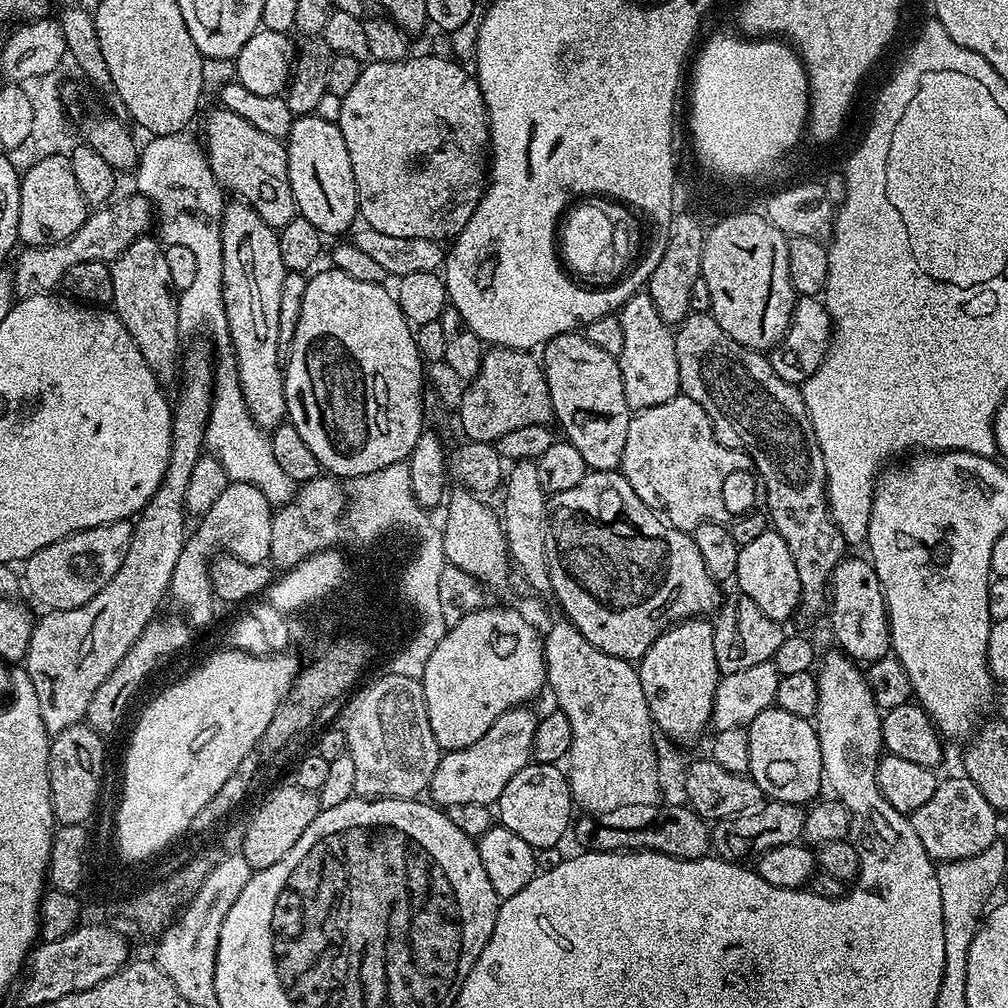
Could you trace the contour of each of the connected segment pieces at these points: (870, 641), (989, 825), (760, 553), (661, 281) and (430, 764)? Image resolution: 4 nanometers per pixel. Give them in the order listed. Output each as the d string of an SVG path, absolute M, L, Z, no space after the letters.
M863 555L852 556L840 561L832 571L830 581L830 612L832 608L832 636L837 640L839 651L857 662L871 662L889 655L892 639L888 629L888 607L884 601L882 582L878 582L878 574L874 570L871 559Z
M963 774L952 776L949 780L941 779L931 798L923 806L918 806L910 819L914 834L918 834L918 838L922 838L922 846L926 846L926 854L936 862L980 855L998 840L996 809L986 802L982 790L978 790L978 786L974 786L974 782L970 782Z
M775 530L762 533L758 538L754 538L754 542L740 545L734 584L771 620L787 622L800 608L798 566L794 566L794 554L790 554L790 546L786 546L784 539Z
M677 211L668 223L668 234L662 244L664 253L654 274L650 274L646 291L654 302L654 310L662 314L669 326L679 326L690 314L690 290L694 282L700 279L700 255L704 249L705 235L705 225L700 225L699 218L688 212Z
M385 674L369 688L362 688L347 701L348 721L342 724L346 754L354 758L356 796L370 800L415 800L427 793L428 783L430 778L434 778L434 770L442 755L442 749L434 738L434 730L430 730L423 683L414 678L401 678L398 674Z

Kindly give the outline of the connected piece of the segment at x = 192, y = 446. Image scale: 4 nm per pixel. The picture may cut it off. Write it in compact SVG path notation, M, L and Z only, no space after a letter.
M204 344L189 348L187 345L179 361L180 393L176 400L174 396L168 464L154 498L135 517L128 553L122 558L122 566L118 566L118 574L90 602L66 610L45 611L45 616L32 625L28 655L22 664L28 669L30 682L34 682L38 710L49 734L66 730L66 726L74 726L87 717L94 690L110 678L110 670L126 658L149 622L157 619L156 611L164 596L166 600L169 595L174 566L178 566L178 554L182 554L186 539L186 485L206 448L204 438L216 387L216 364L214 356L212 360L213 349L209 348Z

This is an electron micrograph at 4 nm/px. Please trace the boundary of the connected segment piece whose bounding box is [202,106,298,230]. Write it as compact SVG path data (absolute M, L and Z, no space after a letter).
M219 106L213 108L204 124L202 144L214 178L225 193L233 192L236 195L233 197L249 204L272 228L286 226L286 222L298 215L296 199L290 190L287 147L270 138L270 134L262 134L262 130L250 126L246 118L238 118L238 114Z

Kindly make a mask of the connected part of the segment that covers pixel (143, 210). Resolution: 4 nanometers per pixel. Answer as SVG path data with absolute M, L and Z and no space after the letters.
M132 194L129 200L124 200L121 204L116 203L97 207L69 240L41 248L25 247L24 253L20 257L19 255L15 257L16 266L11 269L15 295L23 298L51 293L55 289L52 287L55 284L57 287L63 281L66 270L70 270L70 266L78 266L78 262L117 260L122 250L126 250L126 246L134 243L139 236L145 235L151 229L148 227L153 227L154 209L143 195Z

